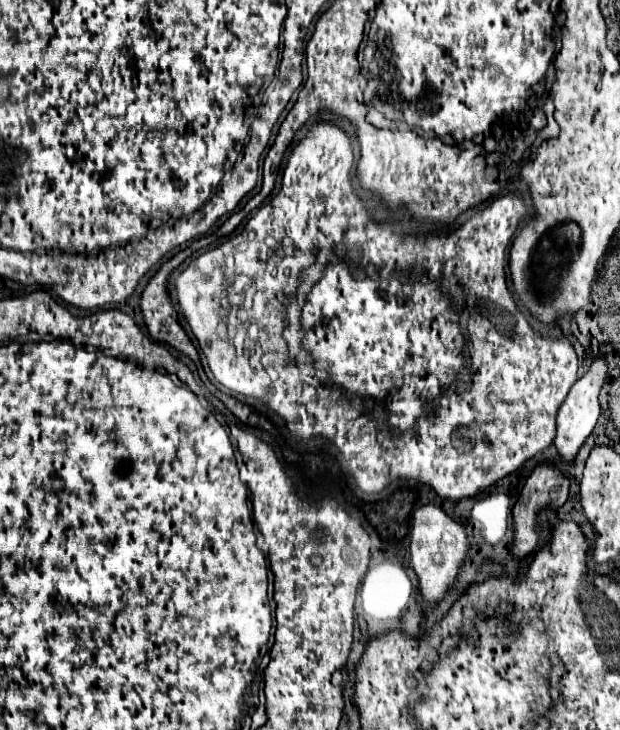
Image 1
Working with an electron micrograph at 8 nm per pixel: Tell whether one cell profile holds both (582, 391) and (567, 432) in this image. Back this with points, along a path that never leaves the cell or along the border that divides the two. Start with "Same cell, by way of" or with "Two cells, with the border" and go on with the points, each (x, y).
Same cell, by way of (583, 413)

